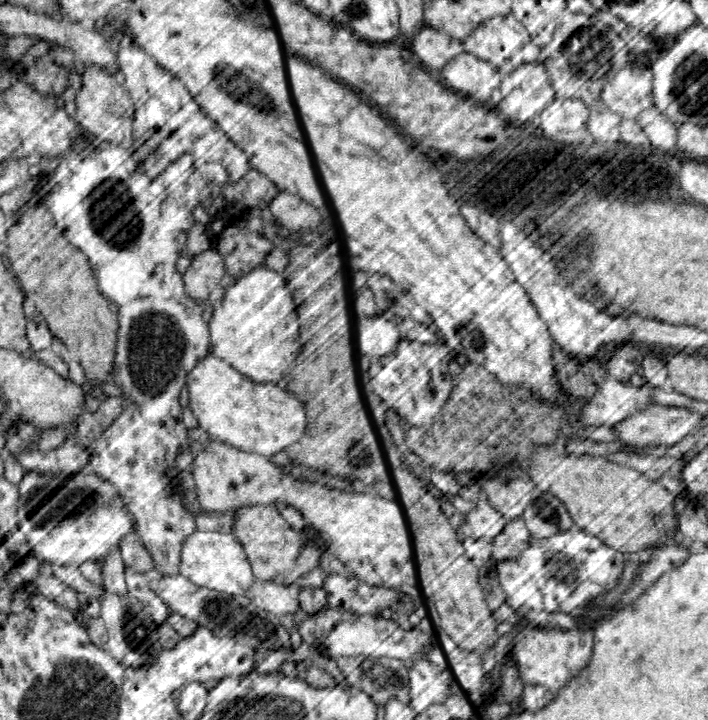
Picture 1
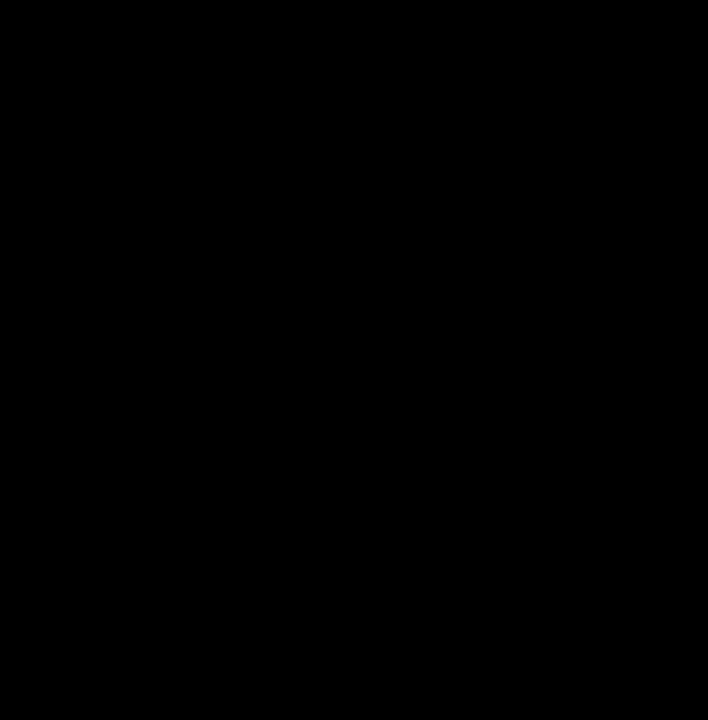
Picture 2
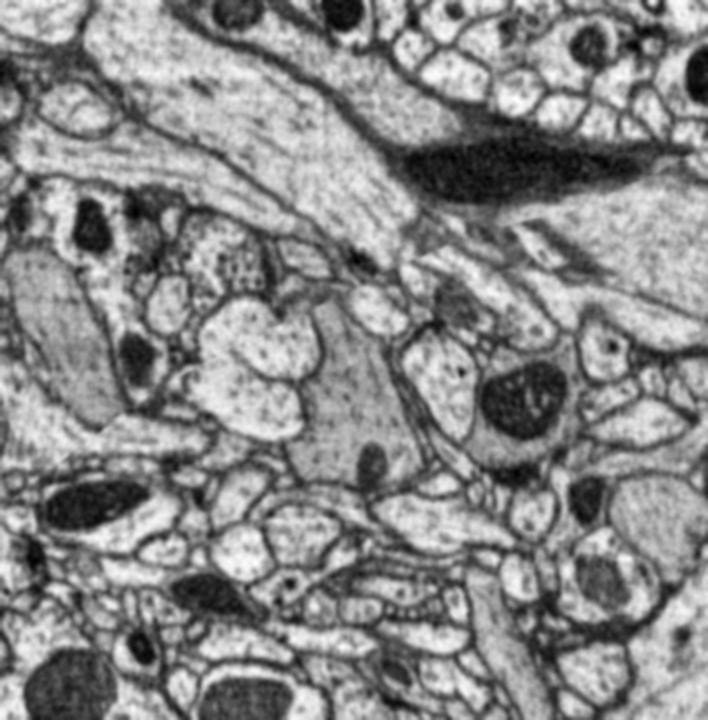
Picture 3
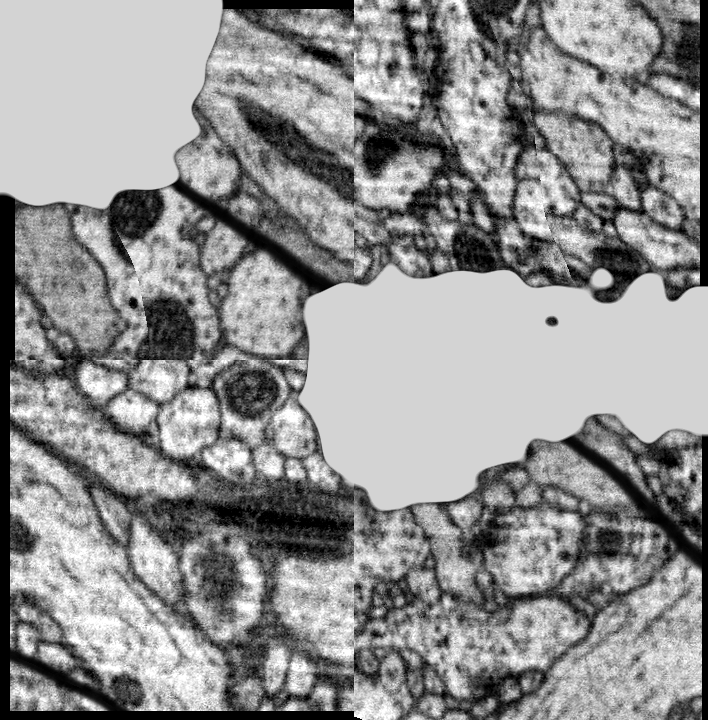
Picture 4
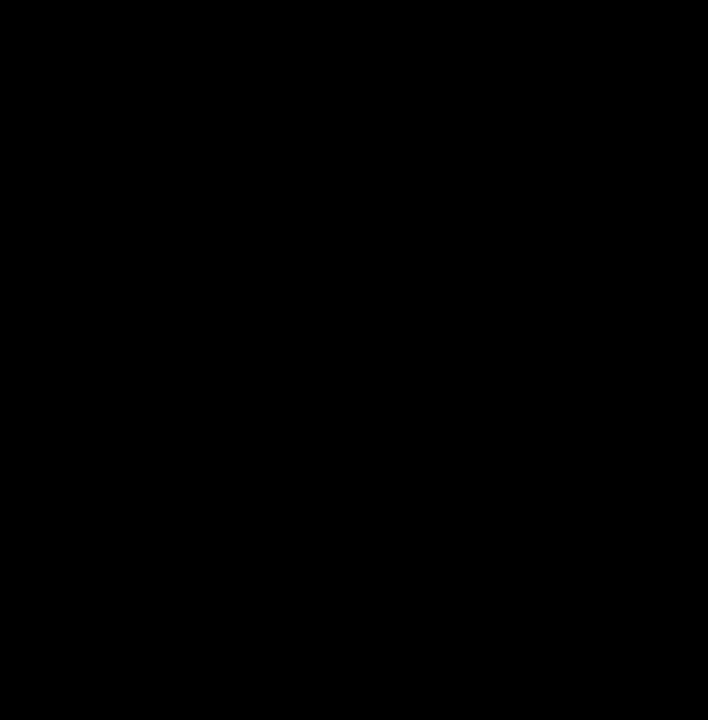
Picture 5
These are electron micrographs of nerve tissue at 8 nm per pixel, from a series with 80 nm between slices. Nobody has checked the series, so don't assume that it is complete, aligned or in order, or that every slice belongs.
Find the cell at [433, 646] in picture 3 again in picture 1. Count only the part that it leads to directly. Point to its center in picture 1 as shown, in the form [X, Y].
[335, 632]

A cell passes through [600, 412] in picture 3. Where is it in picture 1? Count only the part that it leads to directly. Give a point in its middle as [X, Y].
[614, 401]

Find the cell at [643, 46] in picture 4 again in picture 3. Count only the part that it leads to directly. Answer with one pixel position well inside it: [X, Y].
[268, 410]

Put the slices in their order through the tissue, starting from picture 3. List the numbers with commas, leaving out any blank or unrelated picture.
3, 1, 4

